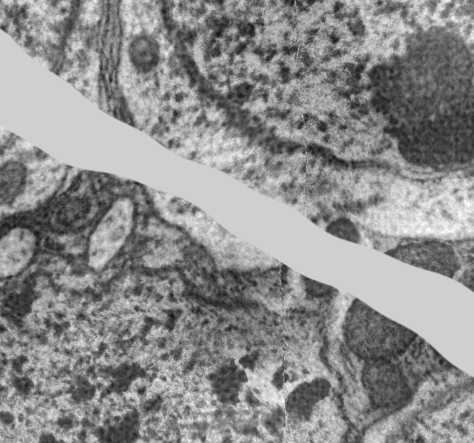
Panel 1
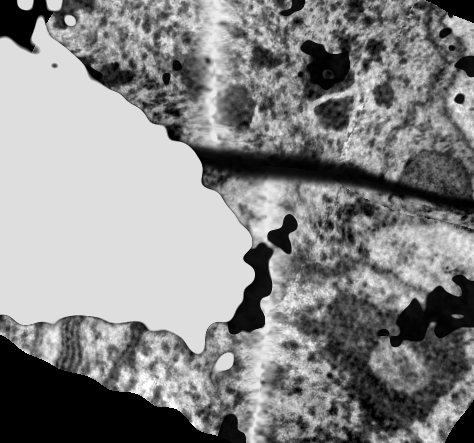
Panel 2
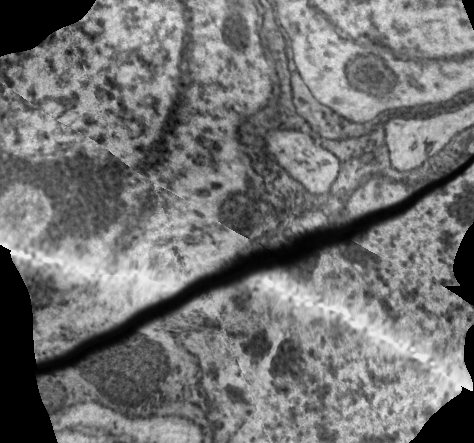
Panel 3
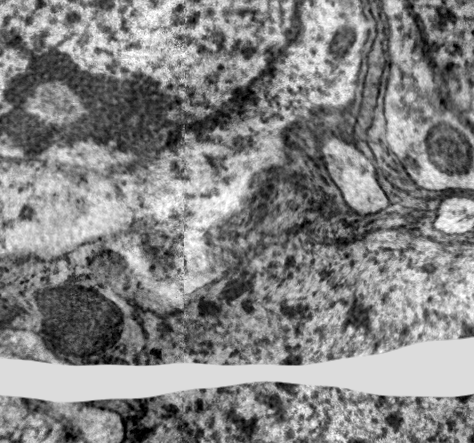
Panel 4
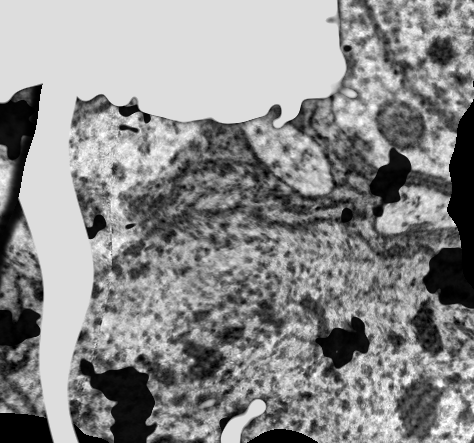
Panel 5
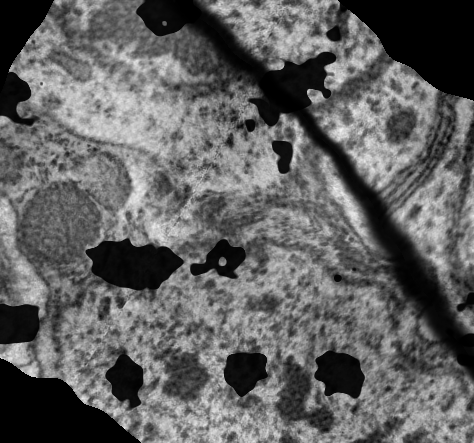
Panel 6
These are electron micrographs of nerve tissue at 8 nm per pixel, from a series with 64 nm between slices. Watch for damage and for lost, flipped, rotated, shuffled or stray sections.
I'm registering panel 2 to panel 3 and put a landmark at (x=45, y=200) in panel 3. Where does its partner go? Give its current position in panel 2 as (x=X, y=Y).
(x=375, y=357)

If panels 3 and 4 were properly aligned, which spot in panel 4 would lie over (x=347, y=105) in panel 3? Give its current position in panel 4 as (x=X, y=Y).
(x=415, y=168)

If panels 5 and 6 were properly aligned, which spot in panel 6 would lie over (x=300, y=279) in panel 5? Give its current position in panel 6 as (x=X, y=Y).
(x=298, y=334)

